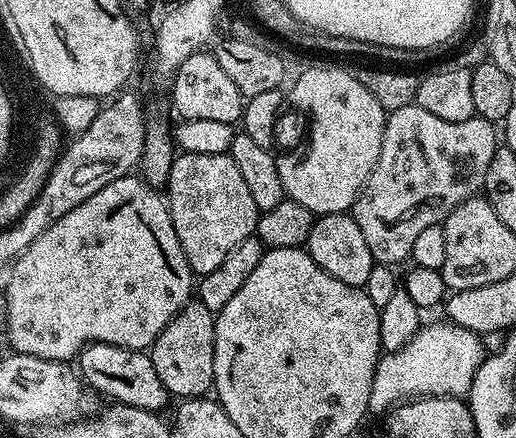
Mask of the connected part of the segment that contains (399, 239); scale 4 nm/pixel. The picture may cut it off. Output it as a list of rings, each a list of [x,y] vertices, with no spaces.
[[[414,105],[388,114],[381,157],[377,157],[377,165],[353,208],[357,225],[376,263],[396,265],[402,259],[406,260],[413,249],[413,241],[424,229],[440,226],[454,207],[480,194],[485,172],[489,169],[489,161],[493,161],[497,146],[495,129],[496,124],[489,120],[476,117],[469,121],[444,121]]]

